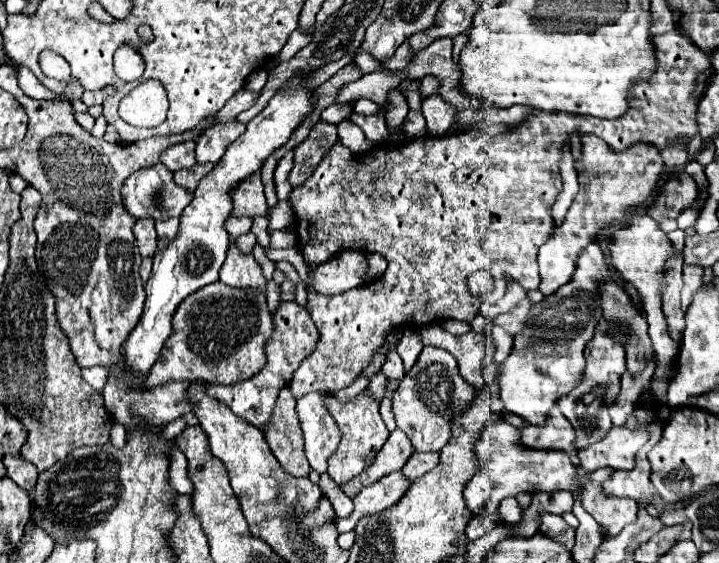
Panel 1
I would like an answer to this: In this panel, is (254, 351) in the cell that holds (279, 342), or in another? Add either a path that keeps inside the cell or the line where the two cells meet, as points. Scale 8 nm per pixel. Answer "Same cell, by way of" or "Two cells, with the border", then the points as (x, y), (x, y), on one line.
Two cells, with the border (206, 384), (238, 384), (252, 378), (263, 368), (266, 364), (265, 346), (268, 344), (269, 338), (273, 333), (272, 315)

